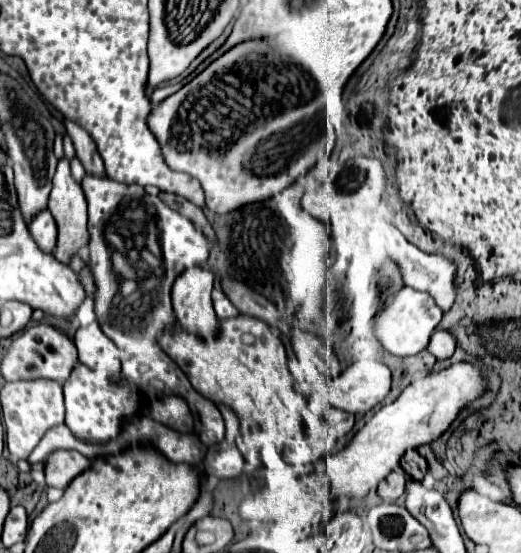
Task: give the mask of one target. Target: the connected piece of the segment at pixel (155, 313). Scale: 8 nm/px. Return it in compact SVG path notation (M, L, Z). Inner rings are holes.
M85 173L83 193L89 203L89 263L93 267L93 277L97 279L97 299L95 299L95 313L101 329L113 343L117 343L121 355L121 371L125 377L133 379L143 393L149 393L149 383L153 379L165 385L165 393L181 395L189 401L189 407L195 415L195 431L205 445L219 443L225 435L225 425L219 409L195 389L191 389L189 379L179 369L179 365L157 347L157 331L165 327L165 323L173 323L173 307L171 307L171 285L173 279L187 267L187 265L203 265L209 257L209 241L207 237L195 227L195 223L167 207L157 195L149 195L139 185L125 185L111 181L109 177L97 177Z

